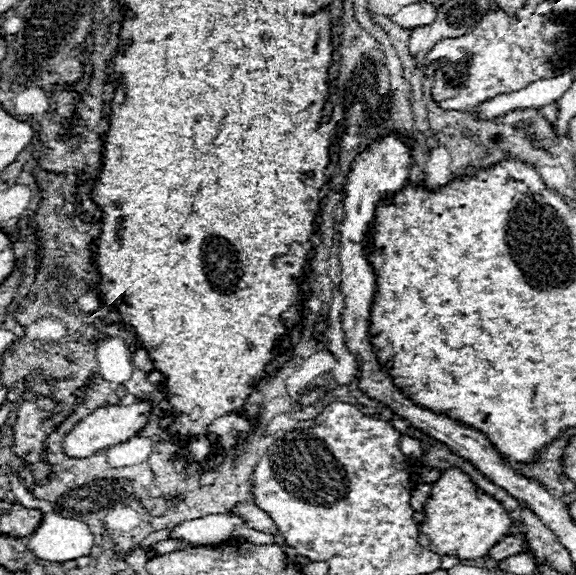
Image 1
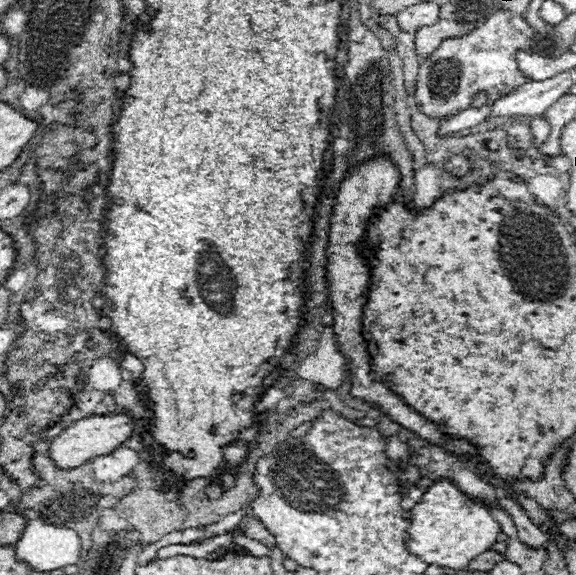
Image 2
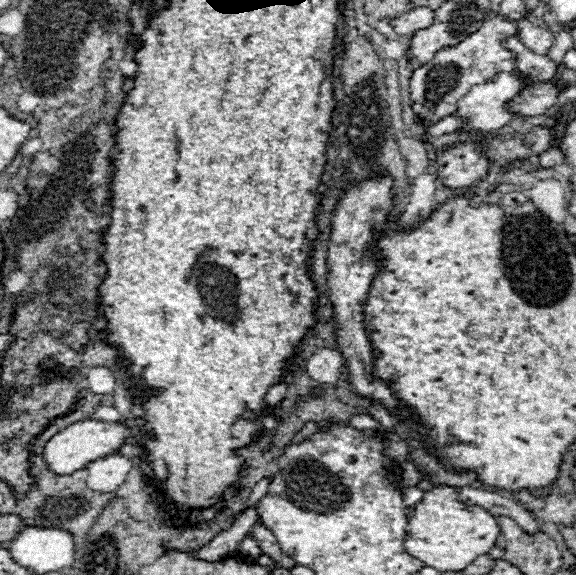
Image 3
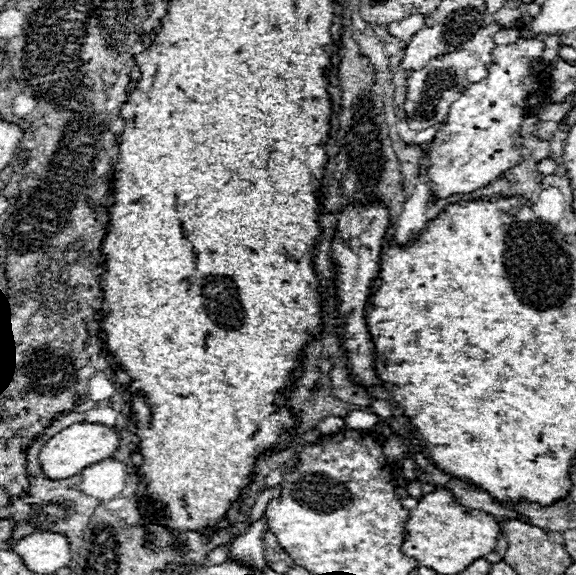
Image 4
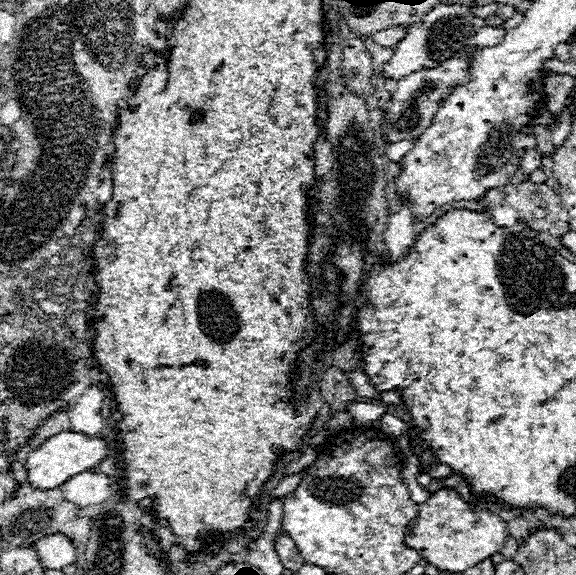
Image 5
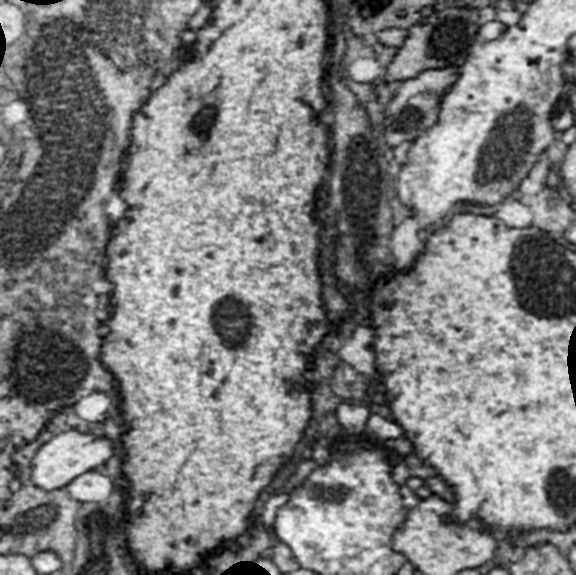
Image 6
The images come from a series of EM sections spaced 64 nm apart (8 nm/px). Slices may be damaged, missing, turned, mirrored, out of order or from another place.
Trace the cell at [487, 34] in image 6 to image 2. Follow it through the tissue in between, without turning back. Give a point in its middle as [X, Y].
[538, 67]

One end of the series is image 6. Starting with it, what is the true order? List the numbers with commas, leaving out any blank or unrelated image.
6, 5, 4, 3, 2, 1

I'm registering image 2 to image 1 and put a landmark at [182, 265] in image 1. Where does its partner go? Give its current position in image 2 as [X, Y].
[173, 271]

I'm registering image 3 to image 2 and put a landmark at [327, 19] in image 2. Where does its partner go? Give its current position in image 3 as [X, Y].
[327, 19]

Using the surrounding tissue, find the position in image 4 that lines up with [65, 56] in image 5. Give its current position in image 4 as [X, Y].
[75, 51]

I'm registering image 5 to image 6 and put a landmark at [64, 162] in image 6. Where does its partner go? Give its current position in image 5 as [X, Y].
[54, 167]

